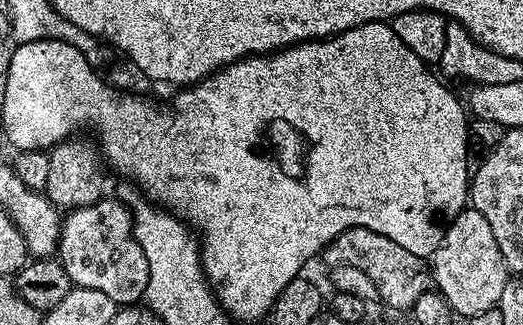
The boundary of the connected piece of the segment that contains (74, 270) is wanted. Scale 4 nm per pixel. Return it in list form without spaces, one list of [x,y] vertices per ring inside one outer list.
[[[101,198],[83,208],[65,213],[56,258],[64,266],[71,285],[108,294],[118,306],[134,306],[145,297],[148,286],[148,258],[134,237],[130,209],[121,199]]]

